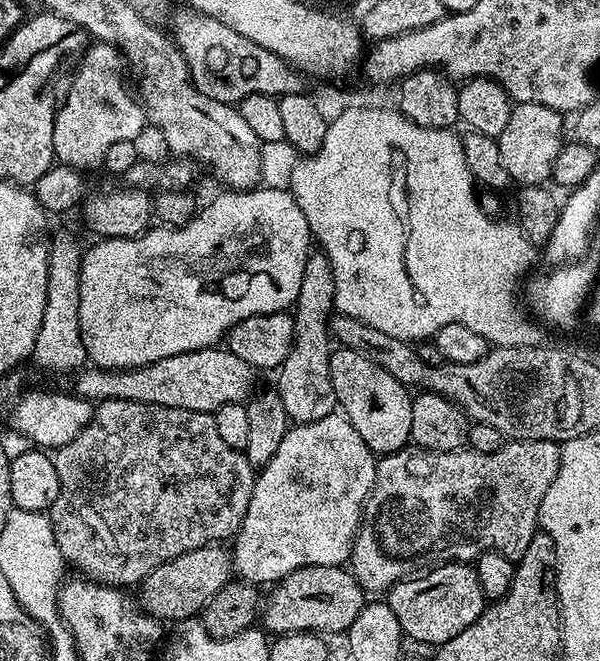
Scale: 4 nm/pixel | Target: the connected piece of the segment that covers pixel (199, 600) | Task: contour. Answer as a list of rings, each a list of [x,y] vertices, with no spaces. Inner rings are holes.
[[[207,544],[198,550],[178,554],[178,558],[170,558],[170,562],[162,562],[162,566],[154,569],[139,585],[138,600],[151,616],[161,622],[190,620],[199,617],[206,602],[225,588],[233,576],[231,551],[220,544]]]

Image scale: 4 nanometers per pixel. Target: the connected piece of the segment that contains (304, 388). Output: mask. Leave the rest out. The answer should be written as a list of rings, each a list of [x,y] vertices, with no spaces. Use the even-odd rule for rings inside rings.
[[[319,250],[309,251],[306,258],[306,267],[302,269],[302,286],[298,290],[298,298],[294,305],[294,343],[290,354],[280,363],[274,390],[282,398],[282,406],[286,408],[286,414],[293,425],[309,424],[318,418],[326,418],[337,407],[334,386],[330,378],[330,358],[333,349],[330,345],[330,324],[326,319],[334,312],[334,266],[330,266],[330,258],[325,252]]]

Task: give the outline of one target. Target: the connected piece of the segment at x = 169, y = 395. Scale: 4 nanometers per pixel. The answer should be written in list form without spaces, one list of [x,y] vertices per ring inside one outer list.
[[[224,346],[174,354],[170,358],[162,358],[162,362],[150,362],[141,368],[84,366],[75,376],[75,395],[84,400],[129,400],[154,406],[174,406],[178,410],[211,413],[216,412],[218,406],[244,404],[257,387],[257,373],[249,364],[242,362],[238,354],[229,352]]]

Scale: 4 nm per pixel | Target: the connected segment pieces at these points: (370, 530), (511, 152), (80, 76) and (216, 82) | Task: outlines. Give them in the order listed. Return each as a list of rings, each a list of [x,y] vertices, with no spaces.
[[[514,440],[492,452],[461,450],[435,452],[415,446],[381,455],[376,462],[376,481],[362,523],[356,529],[356,543],[350,557],[350,571],[369,593],[387,590],[400,580],[429,566],[449,562],[472,562],[483,552],[500,552],[517,561],[535,538],[540,523],[542,498],[558,474],[561,445],[554,440]]]
[[[516,104],[513,107],[510,122],[506,122],[506,130],[502,130],[502,134],[498,138],[502,150],[502,166],[506,166],[509,181],[516,183],[517,180],[517,185],[520,186],[525,184],[543,185],[551,177],[554,158],[558,158],[561,148],[566,143],[564,128],[560,125],[560,120],[562,120],[561,113],[541,104]]]
[[[103,42],[89,43],[78,61],[78,67],[80,69],[77,70],[68,93],[65,96],[63,93],[62,103],[52,118],[55,159],[77,170],[99,169],[110,146],[123,140],[141,139],[140,131],[146,128],[146,117],[143,107],[124,85],[126,57],[119,48]]]
[[[181,6],[170,16],[173,24],[171,39],[181,54],[192,75],[192,82],[206,98],[214,98],[223,104],[239,105],[250,94],[266,94],[279,98],[286,94],[304,92],[305,73],[287,64],[274,50],[266,50],[266,46],[258,46],[258,42],[250,42],[250,38],[242,38],[238,30],[230,30],[226,22],[218,22],[218,18],[210,18],[196,8]]]

